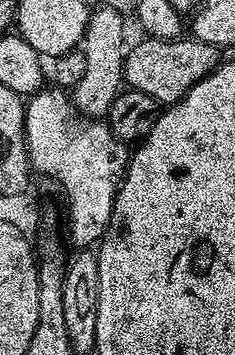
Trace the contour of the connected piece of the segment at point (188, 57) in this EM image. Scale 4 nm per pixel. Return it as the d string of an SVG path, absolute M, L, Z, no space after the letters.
M141 38L137 45L128 49L125 58L124 83L132 91L142 92L155 98L158 104L168 106L182 100L204 76L211 74L219 63L219 49L192 38L154 40Z

